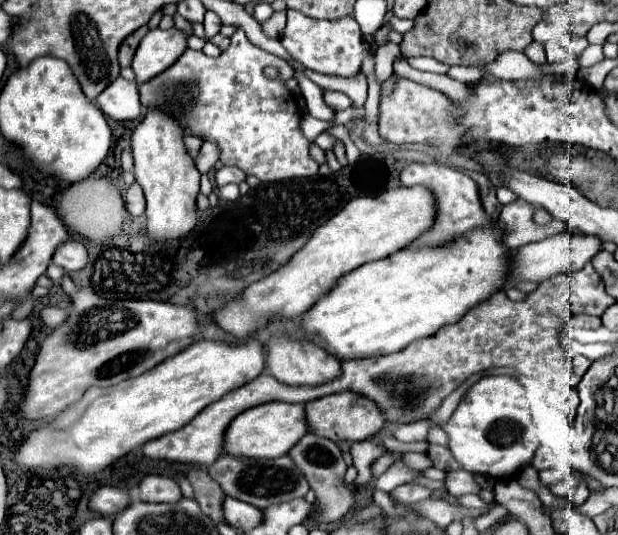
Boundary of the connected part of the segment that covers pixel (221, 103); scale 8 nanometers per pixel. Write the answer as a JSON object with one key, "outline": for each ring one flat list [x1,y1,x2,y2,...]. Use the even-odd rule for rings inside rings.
{"outline":[[235,27,235,33,231,35,231,45,225,49,217,59,211,59,203,51,193,51,185,49,185,53,173,63,169,69,165,69,161,75,153,77,151,81,139,85,139,95,143,107,159,107,165,109,167,113,173,113,181,123,197,137,203,141,215,141,221,147,221,163,223,165,233,165,245,171,245,175,255,175,263,183,273,183,273,181,285,181,285,179,301,179,301,177,313,177,317,173,317,163,309,157,309,141,303,137,299,129,301,113,291,97,291,93,285,87,285,81,293,77,293,67,255,47,247,35,243,33,241,27],[265,67,277,67,279,69,279,79,271,81,263,75]]}

